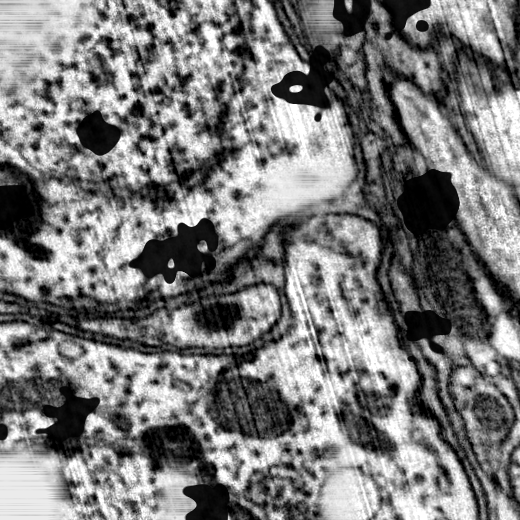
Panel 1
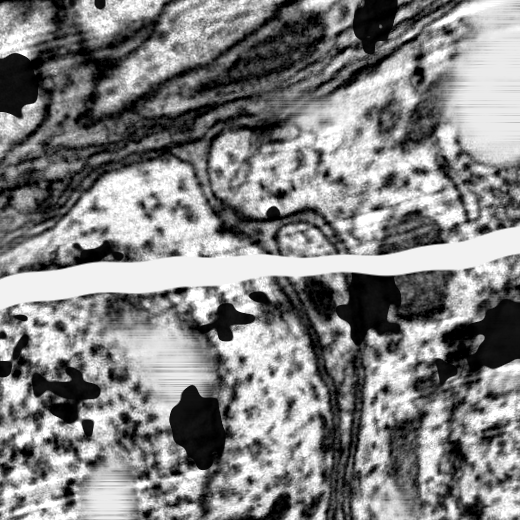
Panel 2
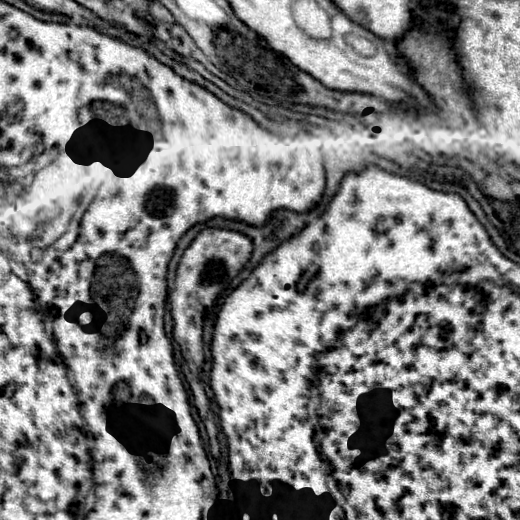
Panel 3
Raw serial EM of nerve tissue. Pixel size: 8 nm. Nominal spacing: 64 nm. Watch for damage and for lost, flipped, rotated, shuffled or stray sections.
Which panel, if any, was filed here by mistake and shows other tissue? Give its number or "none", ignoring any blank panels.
none

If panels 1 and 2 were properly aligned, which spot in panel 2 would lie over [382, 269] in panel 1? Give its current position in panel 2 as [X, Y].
[257, 131]

